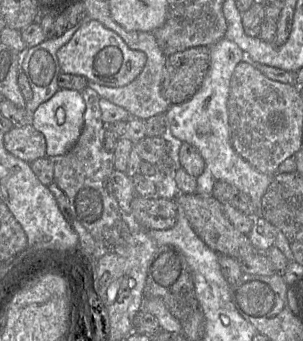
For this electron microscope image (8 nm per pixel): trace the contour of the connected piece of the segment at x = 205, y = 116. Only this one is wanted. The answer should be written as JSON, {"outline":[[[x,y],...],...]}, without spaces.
{"outline":[[[222,38],[209,47],[210,67],[199,90],[189,100],[170,105],[165,112],[167,135],[175,143],[186,142],[194,146],[201,154],[216,181],[225,181],[246,193],[256,206],[260,215],[261,201],[273,176],[261,173],[253,168],[233,148],[228,123],[228,96],[230,79],[235,67],[244,59],[245,53],[237,44]]]}

